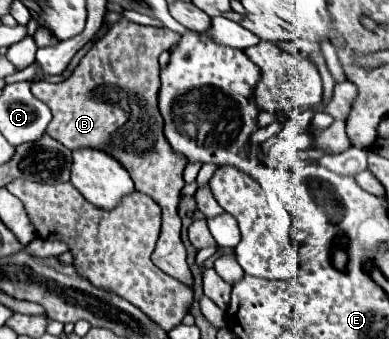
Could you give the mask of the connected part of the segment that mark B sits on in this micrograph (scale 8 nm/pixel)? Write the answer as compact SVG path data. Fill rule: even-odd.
M120 18L110 26L106 36L88 50L70 78L60 84L36 82L32 84L32 94L48 104L54 114L48 128L50 138L70 150L90 146L108 152L130 172L134 188L152 196L162 206L162 232L152 262L164 274L192 288L194 280L186 262L186 248L180 240L178 216L180 190L184 186L182 172L188 160L178 152L174 154L164 136L164 120L158 110L158 56L164 50L170 50L178 40L180 34L174 34L168 28L140 26Z

